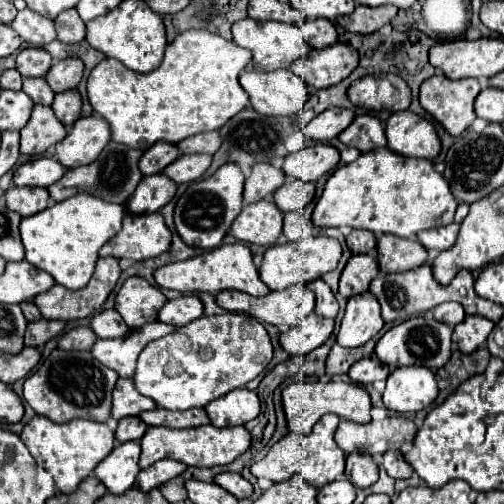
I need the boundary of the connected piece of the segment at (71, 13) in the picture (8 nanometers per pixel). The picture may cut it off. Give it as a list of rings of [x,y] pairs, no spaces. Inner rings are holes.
[[[74,9],[62,11],[56,19],[56,31],[58,31],[58,39],[62,43],[80,43],[86,37],[86,27],[82,23],[82,19],[78,19],[78,13]]]

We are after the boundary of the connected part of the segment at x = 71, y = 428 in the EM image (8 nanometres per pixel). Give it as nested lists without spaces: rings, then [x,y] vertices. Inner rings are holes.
[[[36,415],[30,423],[24,425],[20,439],[28,447],[36,463],[54,477],[56,487],[62,493],[72,493],[76,491],[78,483],[86,479],[94,471],[94,467],[114,449],[114,427],[90,419],[74,419],[70,423],[58,425],[46,417]]]

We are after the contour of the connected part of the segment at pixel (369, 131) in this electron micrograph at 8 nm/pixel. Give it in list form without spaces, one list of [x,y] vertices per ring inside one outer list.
[[[358,115],[350,123],[350,127],[338,135],[338,139],[344,145],[354,147],[362,153],[366,153],[370,149],[376,149],[376,147],[386,147],[384,127],[374,115]]]

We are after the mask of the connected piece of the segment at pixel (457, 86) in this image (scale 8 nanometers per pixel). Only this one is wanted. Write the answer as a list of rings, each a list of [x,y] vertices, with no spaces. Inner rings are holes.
[[[434,75],[428,77],[422,85],[420,85],[420,105],[438,121],[444,125],[444,129],[450,135],[460,135],[466,127],[470,127],[470,123],[476,119],[474,113],[474,99],[476,95],[482,91],[478,79],[458,79],[452,81],[444,75]]]

